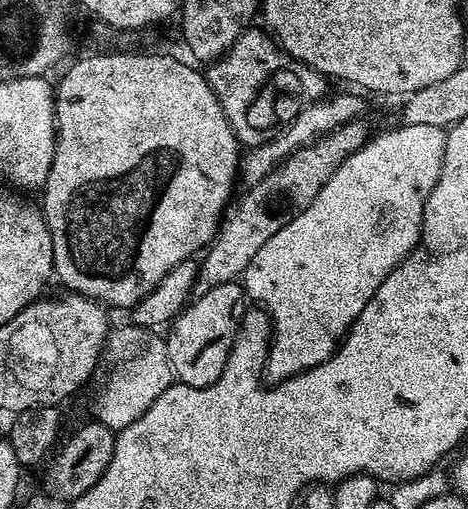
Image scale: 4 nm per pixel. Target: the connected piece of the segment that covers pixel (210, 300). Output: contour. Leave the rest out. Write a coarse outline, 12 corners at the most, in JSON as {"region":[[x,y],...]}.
{"region":[[240,282],[200,292],[163,346],[176,382],[206,387],[227,365]]}

